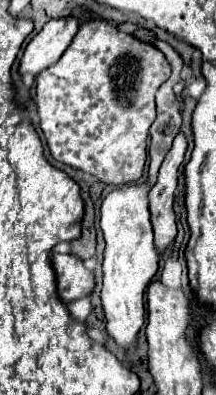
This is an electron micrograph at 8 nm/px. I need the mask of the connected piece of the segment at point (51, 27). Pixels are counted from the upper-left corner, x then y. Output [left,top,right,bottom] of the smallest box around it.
[20,16,78,76]

